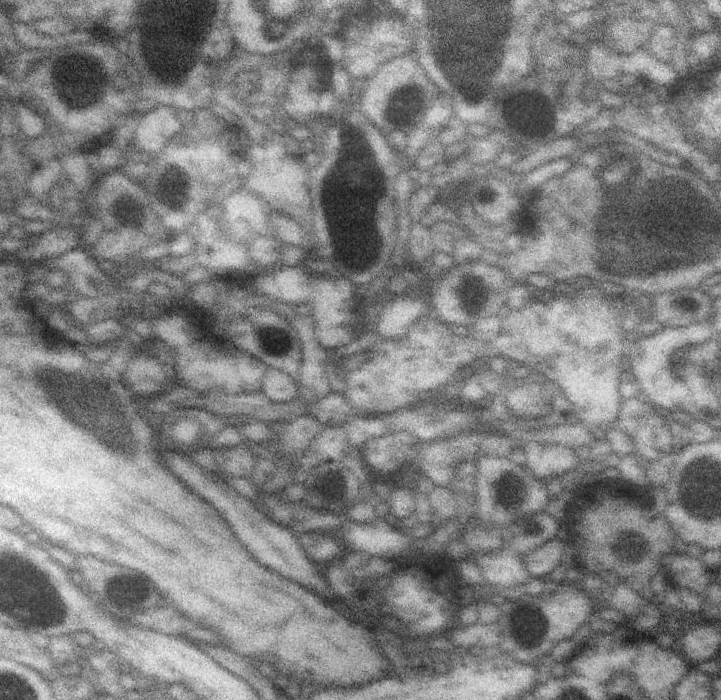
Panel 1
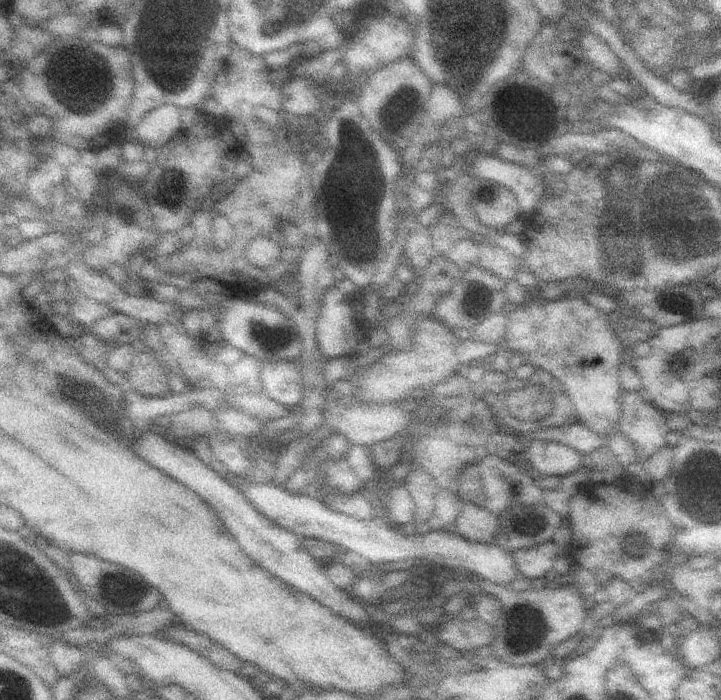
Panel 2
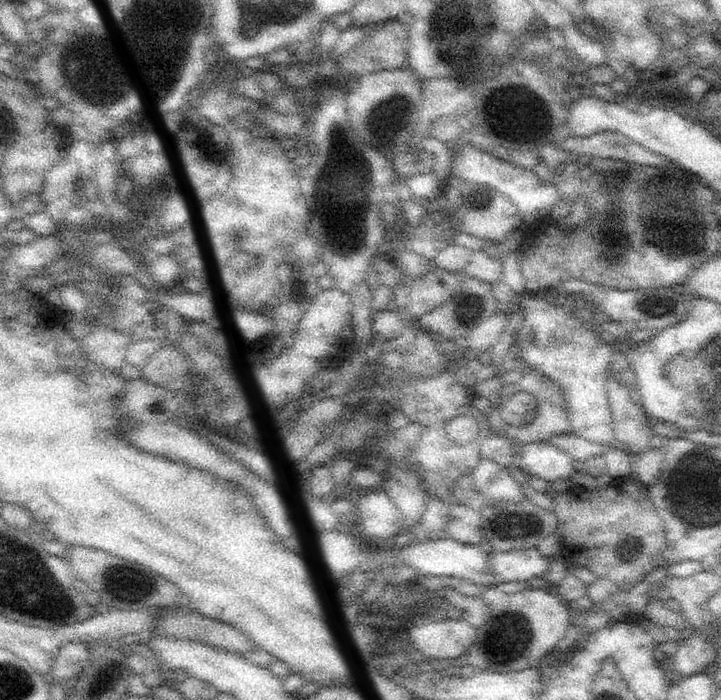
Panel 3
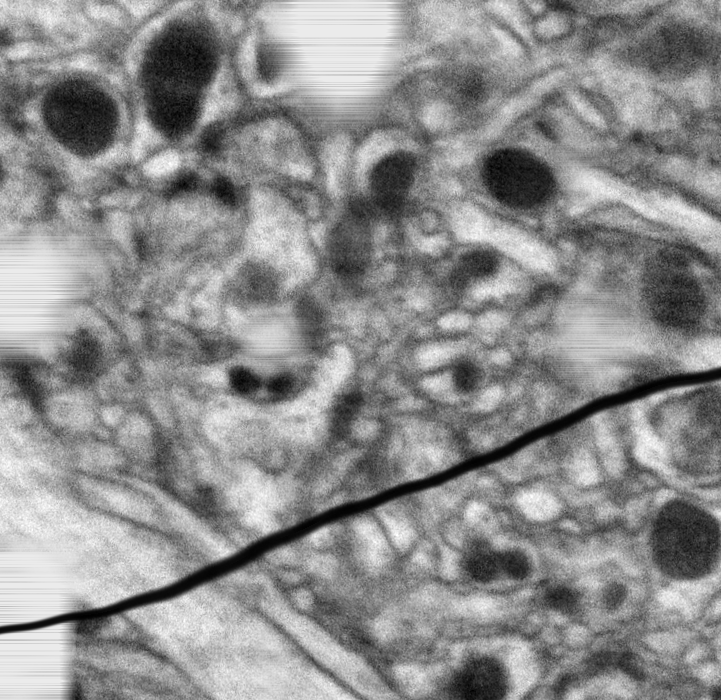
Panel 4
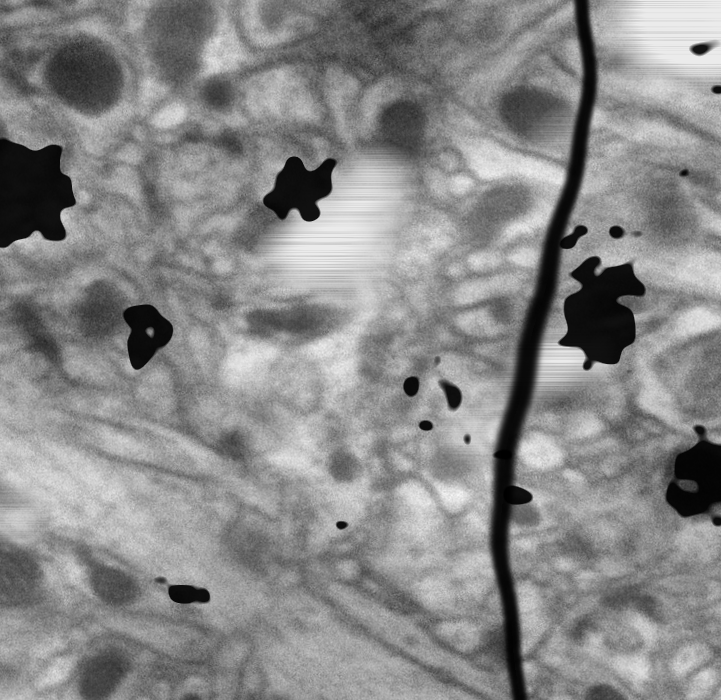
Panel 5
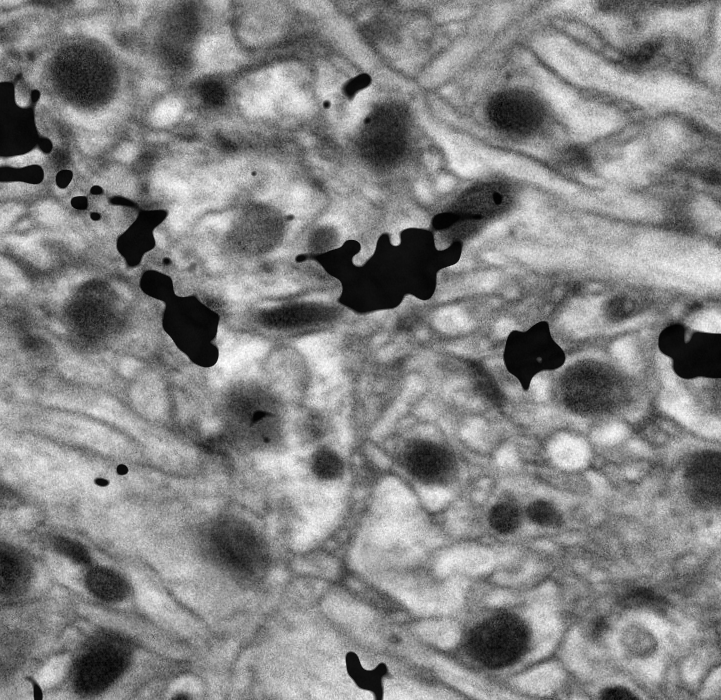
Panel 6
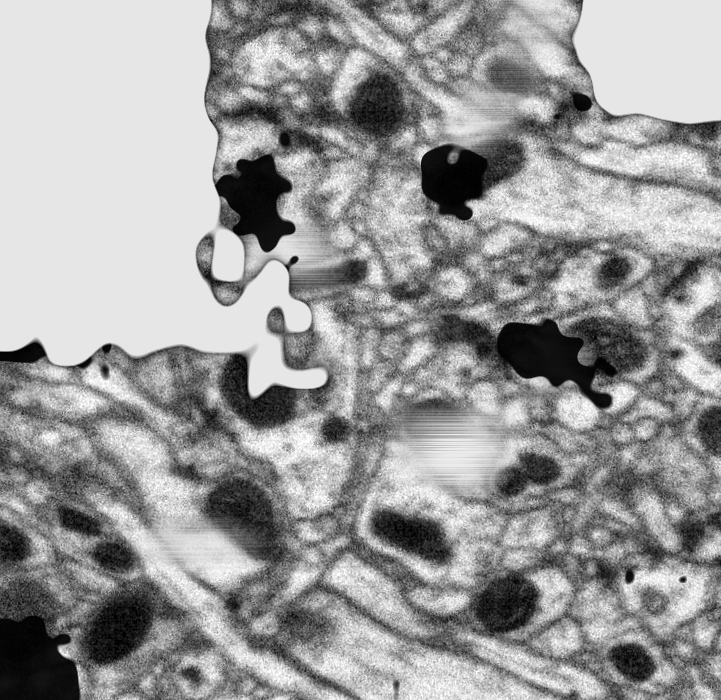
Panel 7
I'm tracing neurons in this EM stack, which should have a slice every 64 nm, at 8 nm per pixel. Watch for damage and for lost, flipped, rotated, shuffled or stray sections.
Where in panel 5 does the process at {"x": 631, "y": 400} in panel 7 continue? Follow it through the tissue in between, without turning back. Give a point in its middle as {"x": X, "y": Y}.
{"x": 584, "y": 426}

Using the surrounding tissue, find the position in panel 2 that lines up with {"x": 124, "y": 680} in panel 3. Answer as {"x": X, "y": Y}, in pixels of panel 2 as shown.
{"x": 114, "y": 684}

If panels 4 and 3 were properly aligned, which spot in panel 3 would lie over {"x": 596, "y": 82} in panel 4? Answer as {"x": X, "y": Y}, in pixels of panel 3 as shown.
{"x": 588, "y": 13}

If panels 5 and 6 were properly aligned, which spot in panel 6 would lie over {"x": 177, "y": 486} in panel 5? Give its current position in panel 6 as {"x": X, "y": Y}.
{"x": 169, "y": 485}

